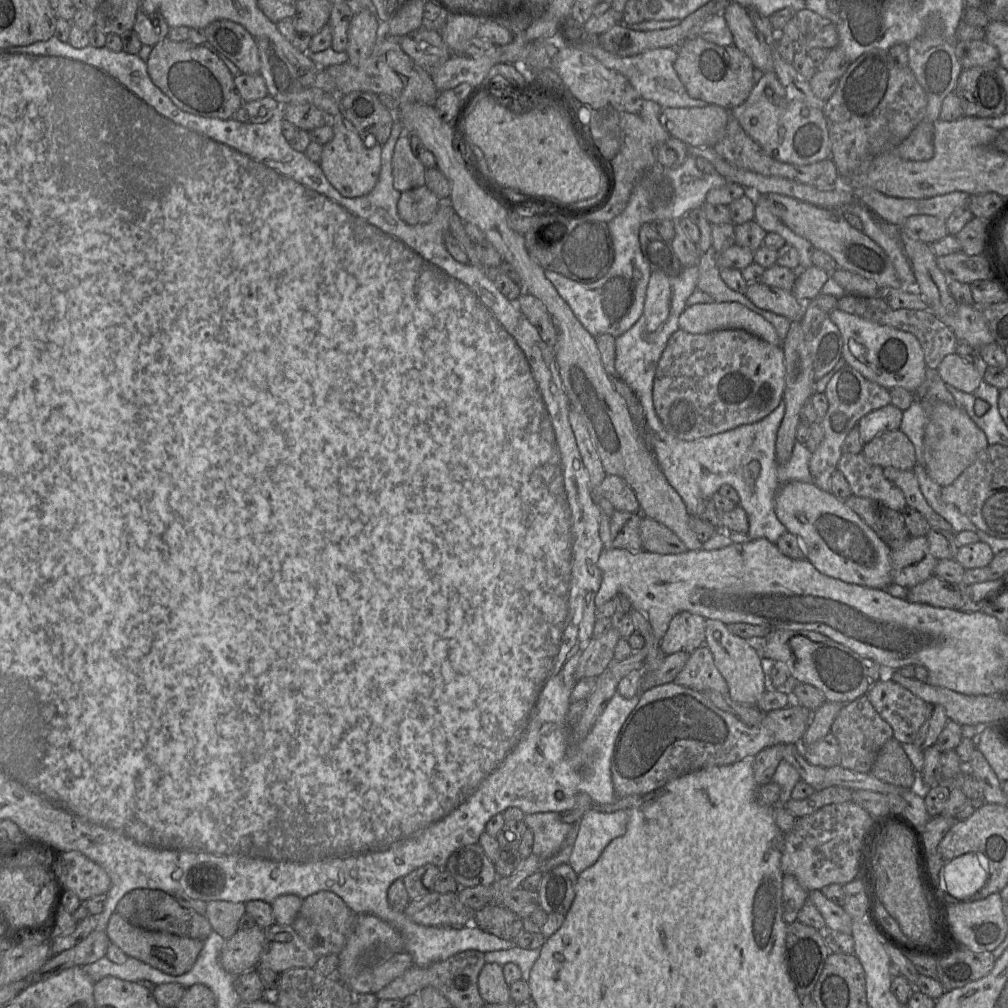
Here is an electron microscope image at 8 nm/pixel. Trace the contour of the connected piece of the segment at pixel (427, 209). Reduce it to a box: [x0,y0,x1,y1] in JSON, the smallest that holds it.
[397,185,439,225]

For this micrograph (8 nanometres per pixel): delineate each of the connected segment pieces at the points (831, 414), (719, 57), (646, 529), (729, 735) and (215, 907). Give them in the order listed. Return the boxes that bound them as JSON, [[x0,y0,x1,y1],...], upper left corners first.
[[809,364,891,492],[674,37,754,110],[640,516,688,554],[610,682,814,798],[205,901,246,940]]

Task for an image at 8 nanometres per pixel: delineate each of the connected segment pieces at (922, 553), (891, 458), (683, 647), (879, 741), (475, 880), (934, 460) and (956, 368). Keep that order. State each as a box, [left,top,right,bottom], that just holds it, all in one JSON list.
[[891,536,937,588],[863,429,916,471],[660,611,705,655],[830,694,893,773],[445,843,499,888],[923,401,988,487],[937,353,983,393]]

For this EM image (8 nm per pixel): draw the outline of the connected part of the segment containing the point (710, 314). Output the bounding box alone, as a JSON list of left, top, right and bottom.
[679,302,782,345]

